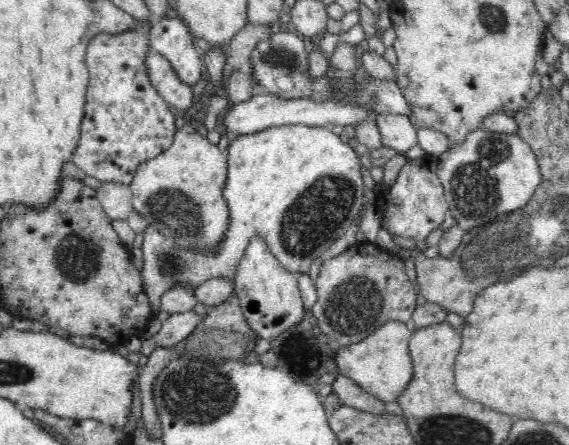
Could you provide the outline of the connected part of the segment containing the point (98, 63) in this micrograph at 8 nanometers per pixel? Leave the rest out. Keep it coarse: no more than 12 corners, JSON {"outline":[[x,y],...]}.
{"outline":[[100,33],[71,161],[129,185],[171,146],[148,33]]}

